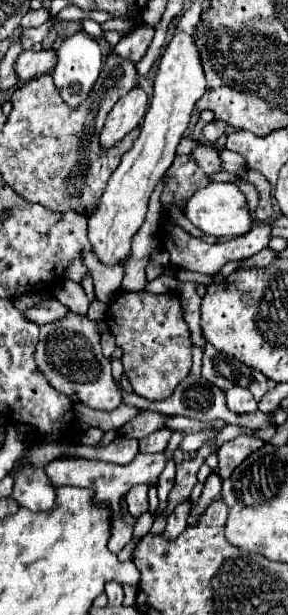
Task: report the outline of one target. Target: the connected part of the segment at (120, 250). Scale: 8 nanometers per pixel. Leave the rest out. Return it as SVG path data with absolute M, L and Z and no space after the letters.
M173 38L159 62L159 72L155 78L155 94L151 106L145 114L141 134L133 142L131 150L123 154L121 164L111 174L103 196L89 216L89 240L93 244L93 254L101 264L115 266L127 258L131 250L131 238L141 228L149 196L171 166L179 140L183 138L195 102L205 94L205 74L201 66L201 54L191 38Z

